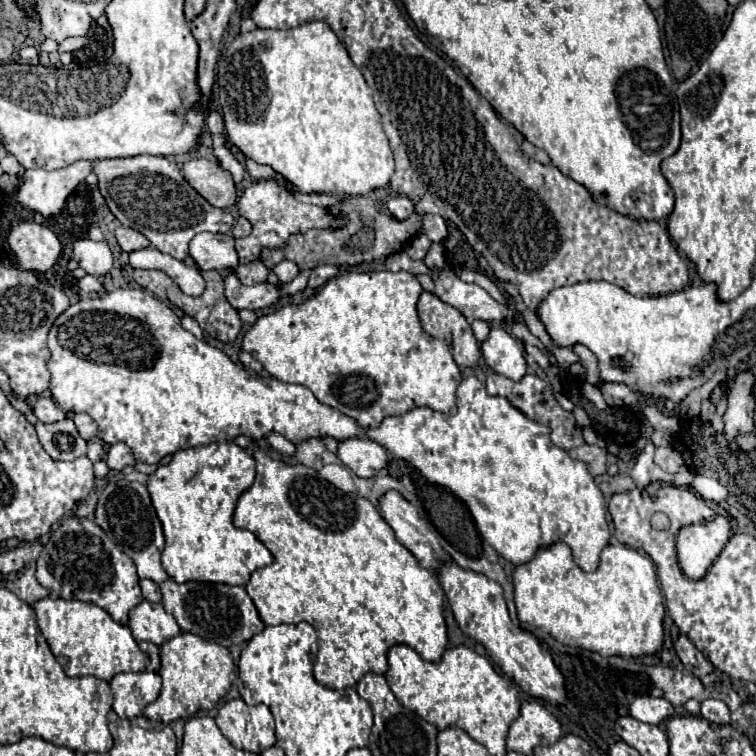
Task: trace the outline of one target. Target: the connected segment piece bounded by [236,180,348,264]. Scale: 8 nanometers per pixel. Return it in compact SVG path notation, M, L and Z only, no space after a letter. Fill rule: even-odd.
M258 180L252 186L248 186L238 200L238 210L240 210L240 216L244 216L252 222L252 232L246 238L240 238L236 242L236 252L238 252L240 264L248 264L248 262L256 260L260 256L262 248L280 248L282 250L292 234L304 234L310 228L336 228L336 226L344 226L348 222L346 216L334 218L322 206L298 202L276 180Z

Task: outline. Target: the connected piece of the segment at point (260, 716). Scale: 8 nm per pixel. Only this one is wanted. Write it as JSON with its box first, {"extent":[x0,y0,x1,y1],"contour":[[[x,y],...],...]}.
{"extent":[216,698,276,754],"contour":[[[240,698],[230,700],[220,708],[216,724],[230,744],[240,750],[262,754],[266,748],[276,744],[274,718],[264,704],[248,706]]]}

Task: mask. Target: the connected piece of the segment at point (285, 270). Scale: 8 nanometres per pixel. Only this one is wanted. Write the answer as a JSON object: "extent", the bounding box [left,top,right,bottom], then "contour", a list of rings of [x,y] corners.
{"extent":[274,260,300,282],"contour":[[[282,260],[282,262],[274,268],[274,272],[276,272],[276,276],[280,278],[280,282],[292,282],[292,280],[300,274],[300,268],[298,268],[294,262],[290,262],[290,260]]]}

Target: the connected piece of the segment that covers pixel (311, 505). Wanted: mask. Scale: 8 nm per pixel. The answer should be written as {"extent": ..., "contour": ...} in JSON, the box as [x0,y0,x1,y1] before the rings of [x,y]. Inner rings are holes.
{"extent":[234,446,448,690],"contour":[[[252,446],[252,456],[256,460],[256,478],[254,478],[254,484],[244,490],[236,502],[236,510],[234,510],[234,526],[238,528],[244,528],[244,530],[250,530],[274,556],[274,562],[266,568],[260,568],[252,574],[250,582],[246,584],[246,592],[248,596],[252,598],[252,602],[256,604],[258,608],[258,614],[260,618],[264,620],[264,624],[270,624],[270,626],[276,626],[276,624],[296,624],[300,620],[304,622],[310,622],[314,624],[318,636],[320,636],[320,650],[318,650],[318,658],[314,662],[314,678],[318,684],[326,686],[326,688],[334,688],[334,690],[344,690],[344,688],[352,688],[356,686],[356,682],[368,674],[368,672],[374,672],[374,674],[384,674],[388,670],[388,660],[386,660],[386,654],[392,646],[396,644],[406,644],[410,646],[412,650],[416,650],[424,660],[428,662],[440,662],[446,646],[448,646],[448,634],[446,634],[446,622],[444,622],[444,614],[442,614],[442,606],[444,606],[444,590],[438,582],[436,576],[432,576],[432,572],[428,572],[426,568],[422,568],[418,564],[418,560],[412,556],[412,552],[408,548],[404,548],[396,536],[394,536],[394,530],[386,524],[386,520],[382,518],[382,514],[378,512],[378,508],[358,496],[358,494],[348,494],[348,492],[342,492],[338,490],[334,484],[330,484],[328,480],[320,478],[316,470],[304,466],[304,464],[284,464],[284,460],[274,460],[266,454],[266,450],[258,448],[258,446]]]}

